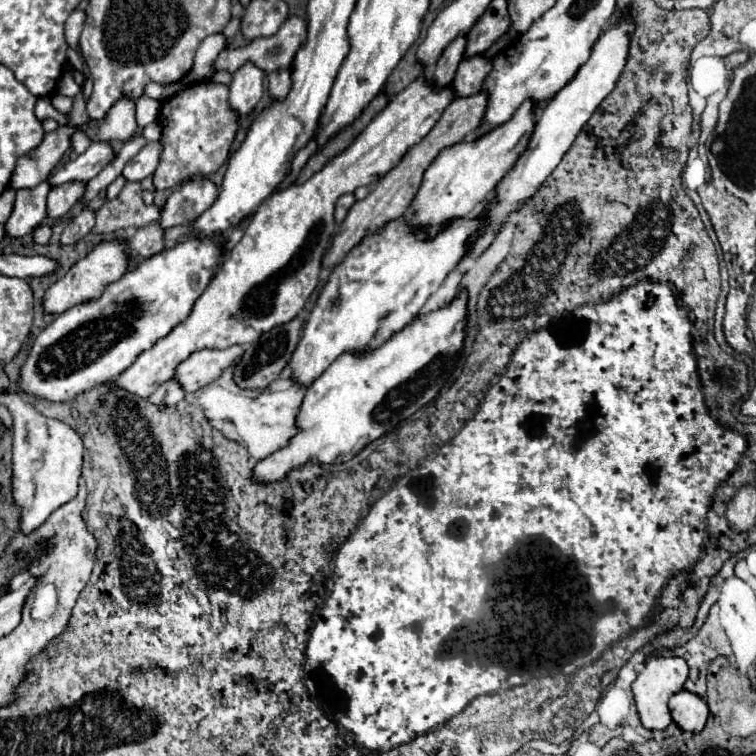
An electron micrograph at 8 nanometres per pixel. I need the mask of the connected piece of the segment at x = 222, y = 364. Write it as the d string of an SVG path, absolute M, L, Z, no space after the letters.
M239 345L229 349L199 349L177 365L173 381L177 381L185 391L193 393L217 379L229 363L241 357L241 353L243 349Z

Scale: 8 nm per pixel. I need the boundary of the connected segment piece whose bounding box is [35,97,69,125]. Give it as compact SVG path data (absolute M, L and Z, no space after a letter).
M47 97L37 99L37 103L35 103L35 115L37 115L39 121L51 117L51 119L55 119L59 125L65 125L65 123L69 121L69 117L67 117L67 115L61 115L61 113L51 105L51 101L49 101Z

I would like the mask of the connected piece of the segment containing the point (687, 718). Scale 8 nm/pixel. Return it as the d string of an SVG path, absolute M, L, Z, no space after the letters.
M679 691L669 699L669 709L673 715L673 721L689 733L699 733L705 727L709 707L707 703L689 691Z

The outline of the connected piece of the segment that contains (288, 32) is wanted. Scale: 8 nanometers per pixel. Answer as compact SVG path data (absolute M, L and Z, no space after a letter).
M289 17L281 29L271 37L253 39L249 45L239 49L223 49L215 61L215 69L229 73L237 71L245 61L255 63L263 71L271 73L277 69L289 69L297 49L307 39L307 25L301 17Z

